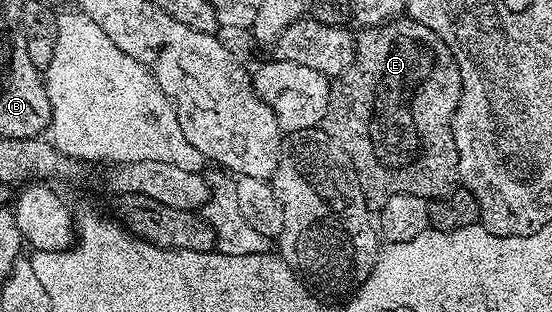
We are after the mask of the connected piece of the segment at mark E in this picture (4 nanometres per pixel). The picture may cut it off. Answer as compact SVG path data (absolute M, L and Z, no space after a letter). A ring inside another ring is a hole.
M398 17L390 19L388 23L381 23L377 27L363 27L356 32L357 52L353 58L353 64L341 75L336 76L329 84L329 96L327 97L327 113L323 130L329 134L337 144L343 149L343 153L349 158L353 165L353 170L357 172L357 180L361 186L361 191L369 191L377 203L385 199L385 195L393 194L414 194L428 201L435 199L445 199L459 187L457 178L457 150L455 149L455 137L453 136L453 114L459 105L461 96L461 74L459 65L447 49L443 37L434 31L426 31L419 21L408 17Z

